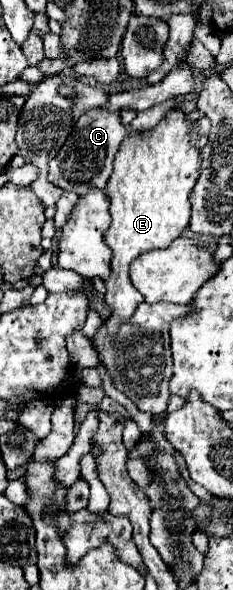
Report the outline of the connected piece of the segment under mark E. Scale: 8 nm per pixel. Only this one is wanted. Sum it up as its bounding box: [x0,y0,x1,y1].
[105,107,201,335]

